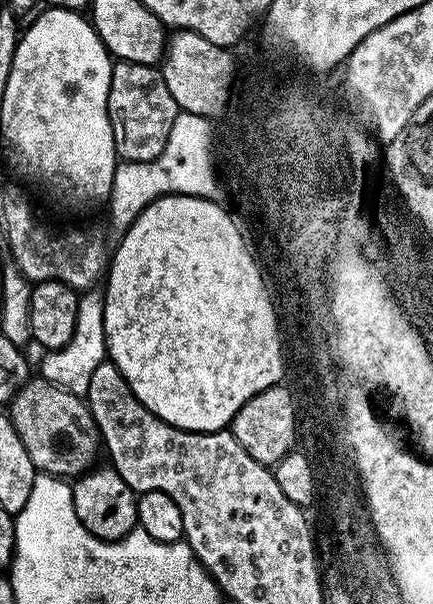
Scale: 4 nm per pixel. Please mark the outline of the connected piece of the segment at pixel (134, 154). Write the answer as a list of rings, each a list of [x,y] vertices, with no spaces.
[[[115,60],[111,66],[109,122],[113,126],[115,154],[123,162],[149,162],[165,150],[169,130],[181,109],[173,102],[169,86],[165,86],[162,71],[154,64],[138,64],[128,60]]]

